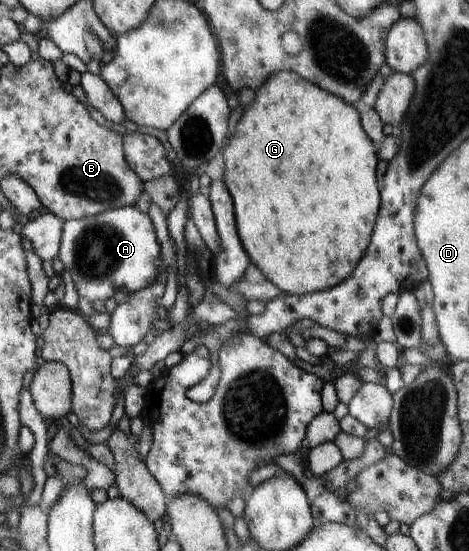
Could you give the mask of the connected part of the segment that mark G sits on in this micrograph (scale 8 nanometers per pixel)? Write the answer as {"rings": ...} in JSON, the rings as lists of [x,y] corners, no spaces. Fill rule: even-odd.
{"rings":[[[282,71],[274,73],[268,82],[257,90],[254,104],[246,110],[244,118],[236,126],[236,134],[232,136],[230,144],[220,152],[220,160],[224,156],[224,184],[230,190],[230,196],[234,200],[236,210],[236,224],[238,234],[242,240],[242,246],[246,248],[246,254],[250,260],[264,272],[264,276],[274,282],[280,288],[282,294],[305,295],[311,292],[325,291],[339,285],[346,280],[361,261],[371,241],[373,228],[377,221],[381,203],[381,192],[378,191],[376,181],[376,165],[379,161],[377,148],[371,138],[364,132],[361,125],[359,110],[352,105],[340,100],[337,96],[322,90],[319,86],[304,80],[295,72]]]}

